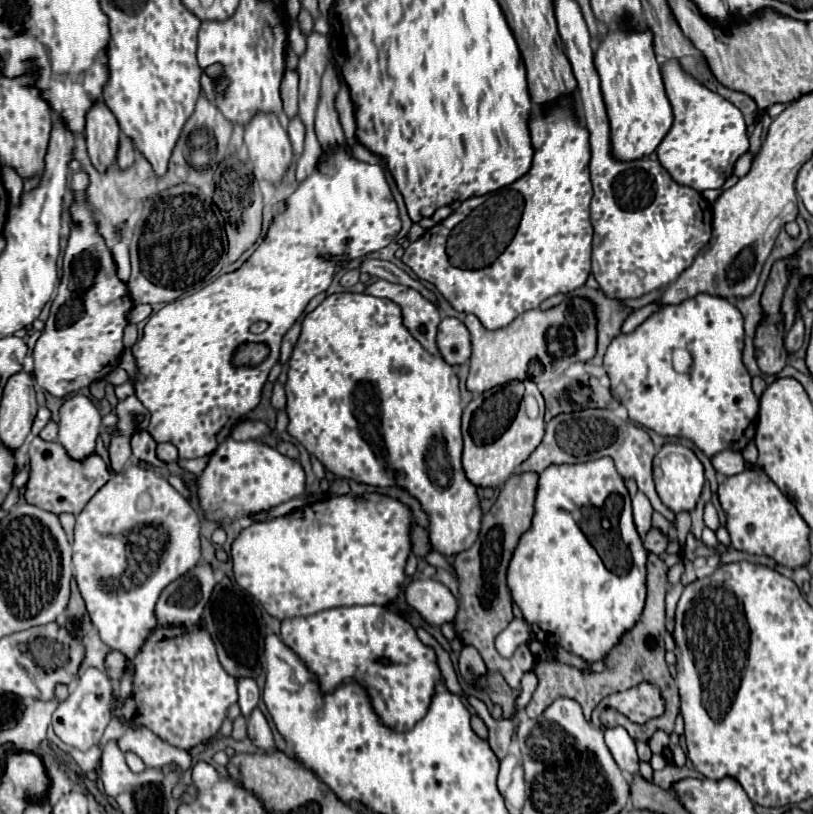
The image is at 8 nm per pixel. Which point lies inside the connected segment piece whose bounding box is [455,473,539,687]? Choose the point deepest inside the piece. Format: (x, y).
(485, 606)

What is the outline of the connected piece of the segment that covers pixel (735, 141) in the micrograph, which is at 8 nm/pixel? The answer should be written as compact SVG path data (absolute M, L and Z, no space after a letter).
M677 59L665 61L661 75L673 107L673 125L657 147L659 163L669 171L673 181L681 185L689 185L695 191L719 189L727 177L731 177L735 161L749 149L747 125L741 111L685 73Z

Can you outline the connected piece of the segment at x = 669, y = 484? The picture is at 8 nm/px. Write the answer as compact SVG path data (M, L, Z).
M667 443L659 449L659 453L653 459L653 479L655 479L655 487L663 505L669 507L673 513L691 511L701 495L703 481L705 481L703 465L697 459L697 455L691 449L677 443Z

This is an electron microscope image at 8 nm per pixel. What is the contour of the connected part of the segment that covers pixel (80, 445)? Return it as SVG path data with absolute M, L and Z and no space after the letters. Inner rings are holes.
M77 393L63 401L59 409L59 441L73 459L85 459L95 451L99 427L101 415L89 397Z

